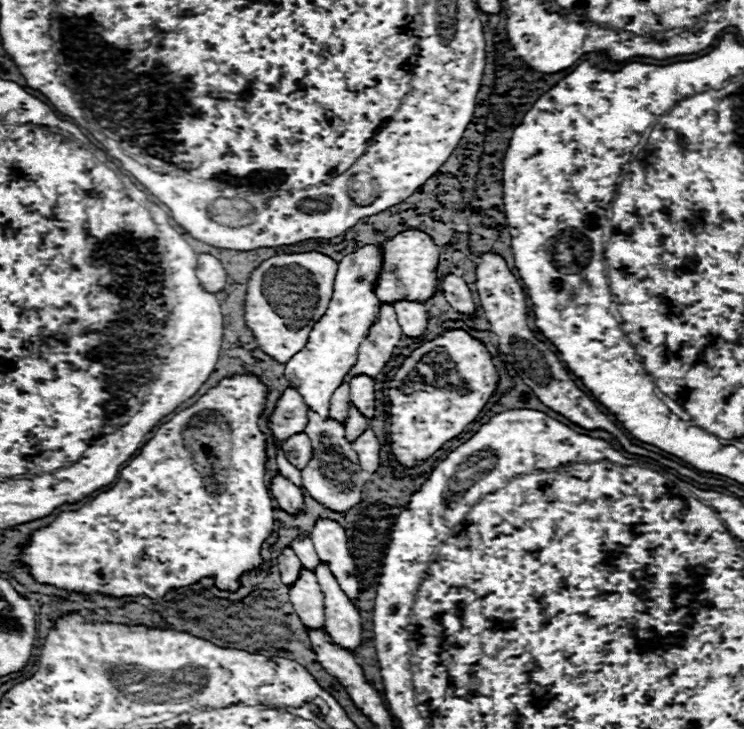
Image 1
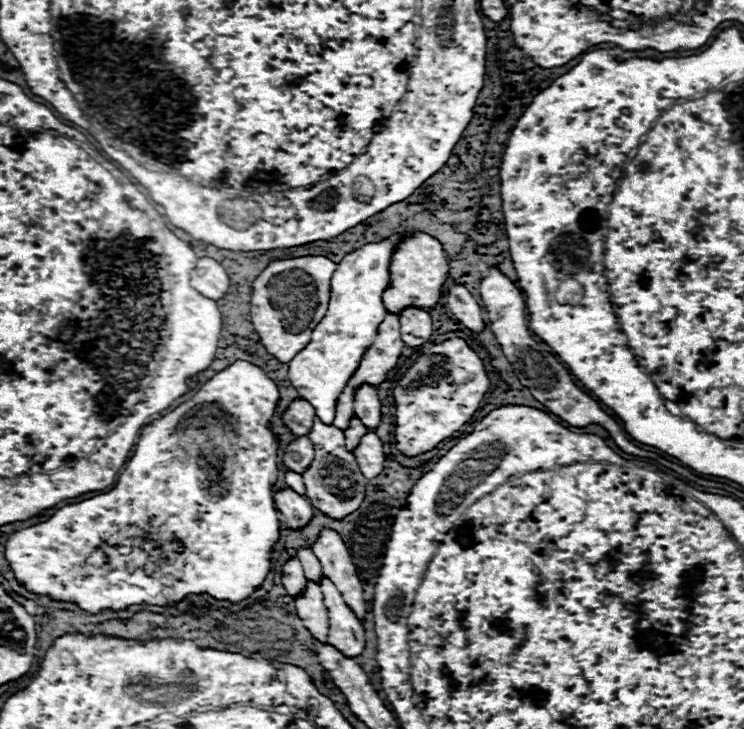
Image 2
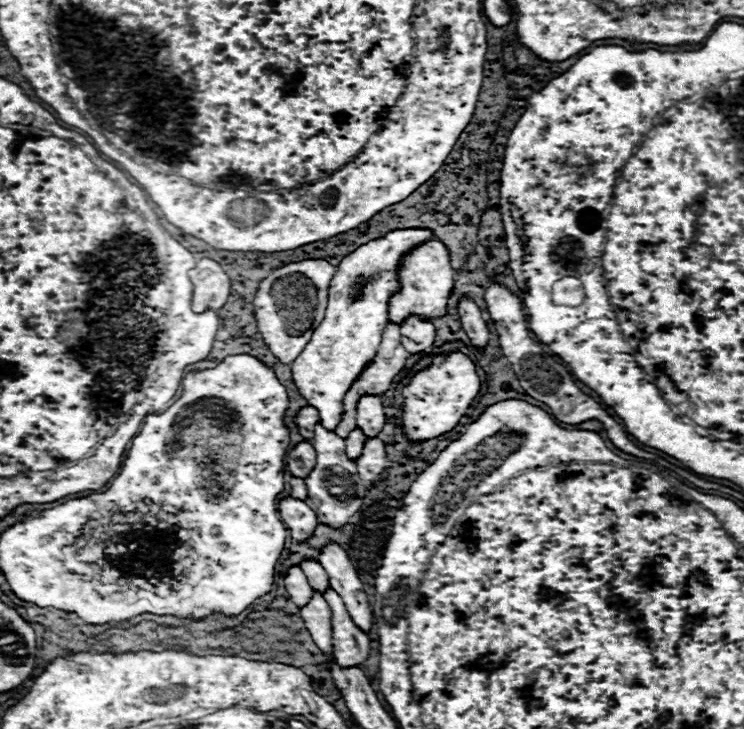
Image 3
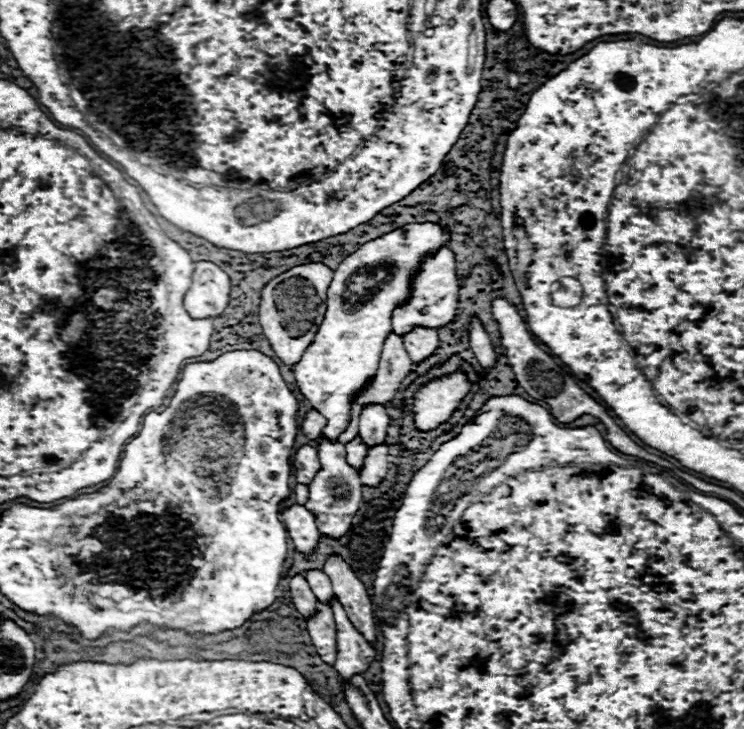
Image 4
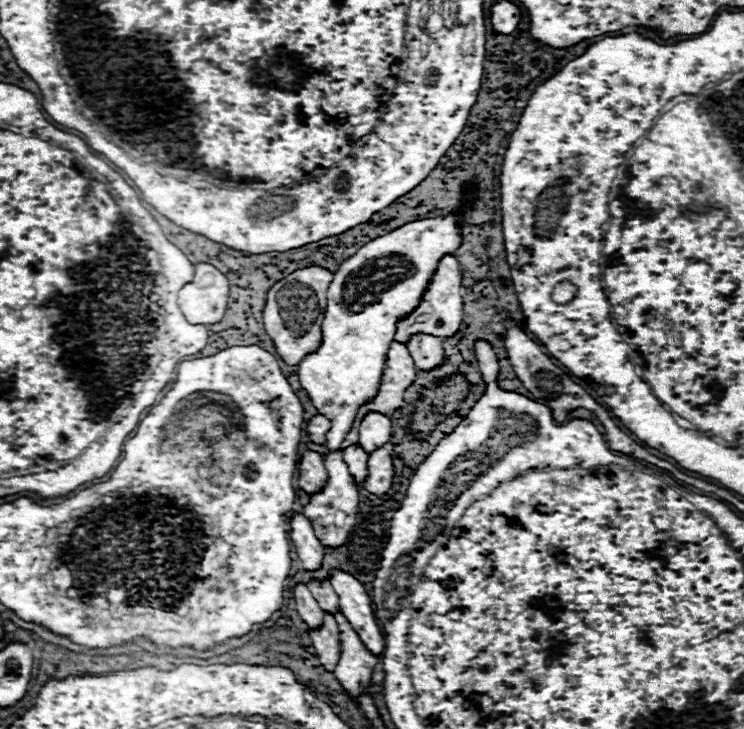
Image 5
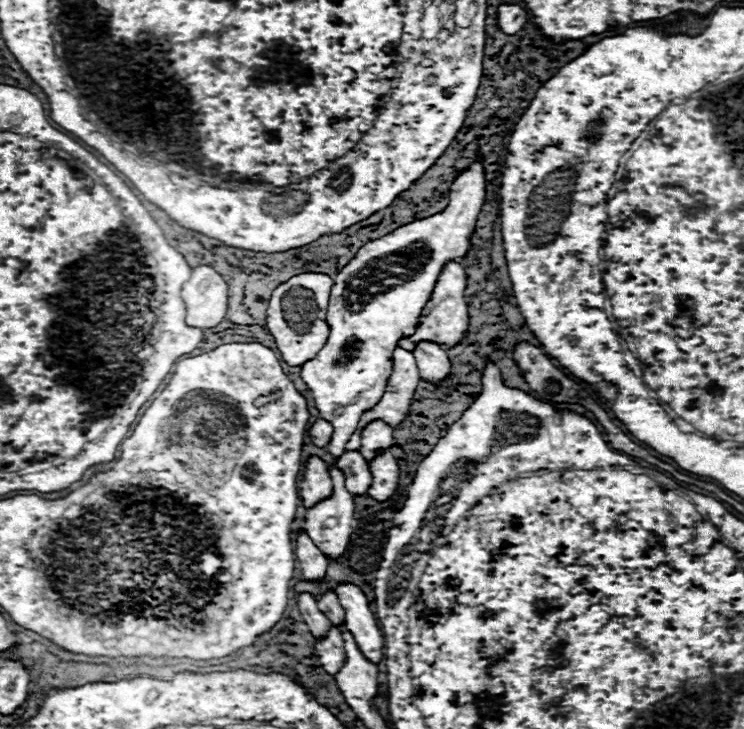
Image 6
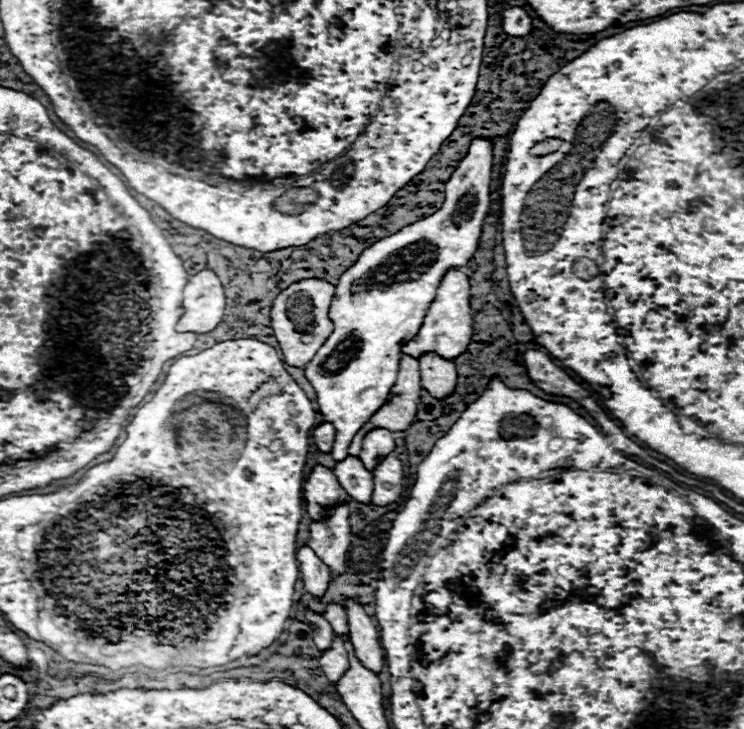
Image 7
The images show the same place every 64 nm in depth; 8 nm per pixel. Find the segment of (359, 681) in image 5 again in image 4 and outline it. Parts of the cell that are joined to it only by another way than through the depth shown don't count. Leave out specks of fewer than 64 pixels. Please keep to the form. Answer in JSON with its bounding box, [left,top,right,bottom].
[332,596,376,680]

